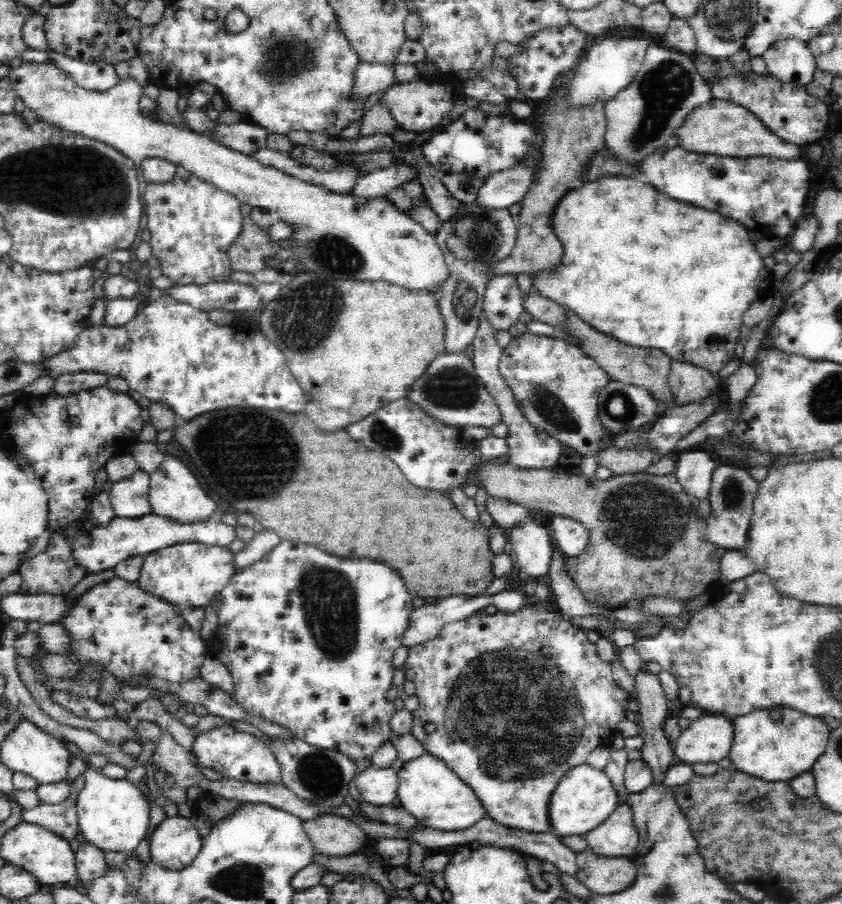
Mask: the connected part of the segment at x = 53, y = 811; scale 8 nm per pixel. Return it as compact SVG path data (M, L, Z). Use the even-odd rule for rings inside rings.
M84 774L72 782L70 796L60 804L51 805L39 802L36 808L24 809L22 818L26 822L31 822L52 833L60 835L70 842L76 839L79 833L76 812L76 796L84 786Z

